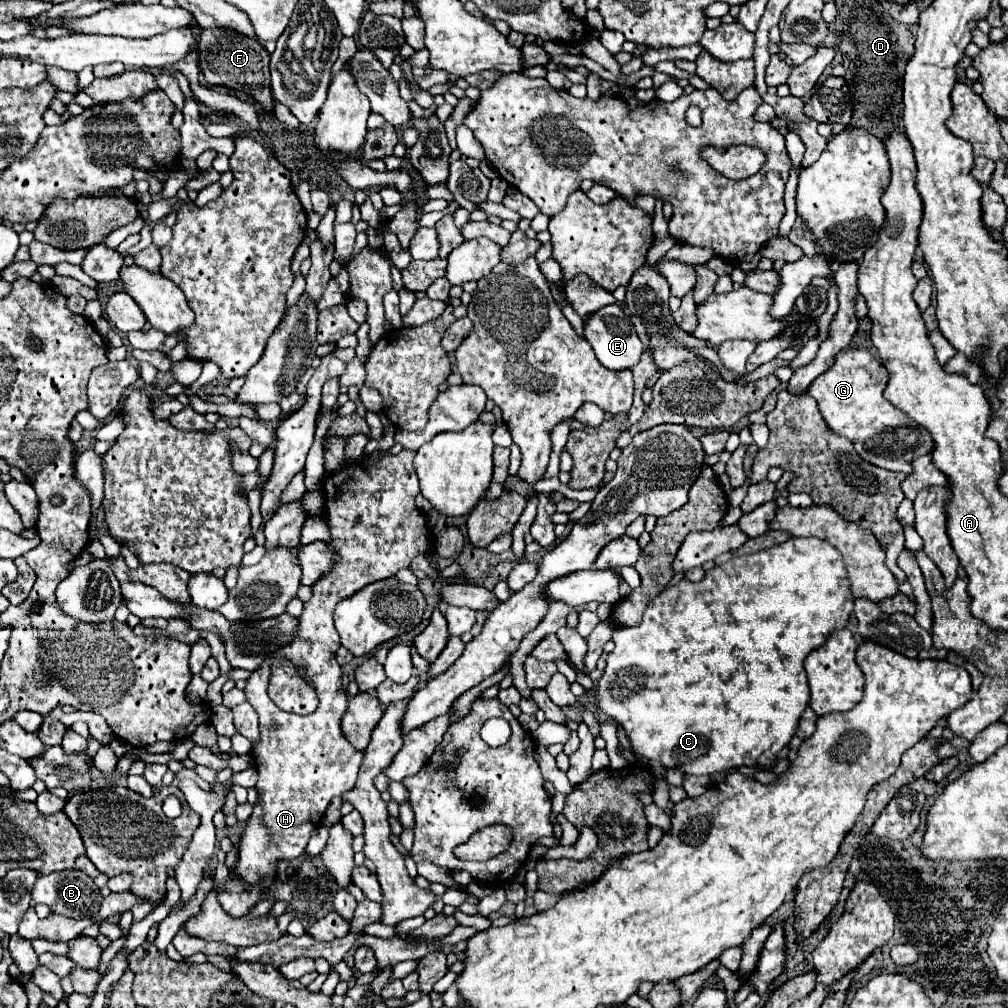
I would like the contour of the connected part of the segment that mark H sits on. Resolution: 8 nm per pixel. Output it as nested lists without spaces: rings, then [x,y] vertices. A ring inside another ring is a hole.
[[[401,450],[399,454],[381,456],[375,464],[345,464],[323,480],[325,508],[331,526],[329,544],[339,550],[339,560],[329,574],[313,584],[313,598],[305,602],[305,610],[299,616],[299,636],[293,638],[291,646],[275,652],[275,660],[289,660],[299,668],[315,688],[319,706],[307,716],[277,708],[271,698],[267,698],[271,660],[265,660],[261,668],[249,676],[245,686],[247,702],[259,714],[261,730],[261,742],[251,750],[259,772],[255,784],[259,798],[243,832],[239,860],[235,864],[237,874],[247,884],[275,876],[279,860],[301,856],[331,798],[353,788],[357,780],[363,752],[355,750],[341,732],[347,694],[341,686],[341,666],[335,660],[341,642],[333,626],[333,610],[337,602],[353,596],[371,582],[395,576],[401,568],[409,568],[417,554],[433,550],[425,514],[419,512],[413,502],[419,492],[413,458],[415,452]]]

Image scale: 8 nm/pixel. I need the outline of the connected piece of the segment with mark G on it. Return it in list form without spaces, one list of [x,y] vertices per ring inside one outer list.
[[[841,350],[833,368],[817,376],[809,386],[809,396],[817,400],[819,412],[829,430],[837,436],[845,436],[855,444],[855,452],[869,464],[887,470],[911,472],[911,460],[921,454],[929,454],[933,440],[929,432],[923,432],[919,424],[913,424],[899,408],[895,408],[885,396],[887,370],[867,350]]]

